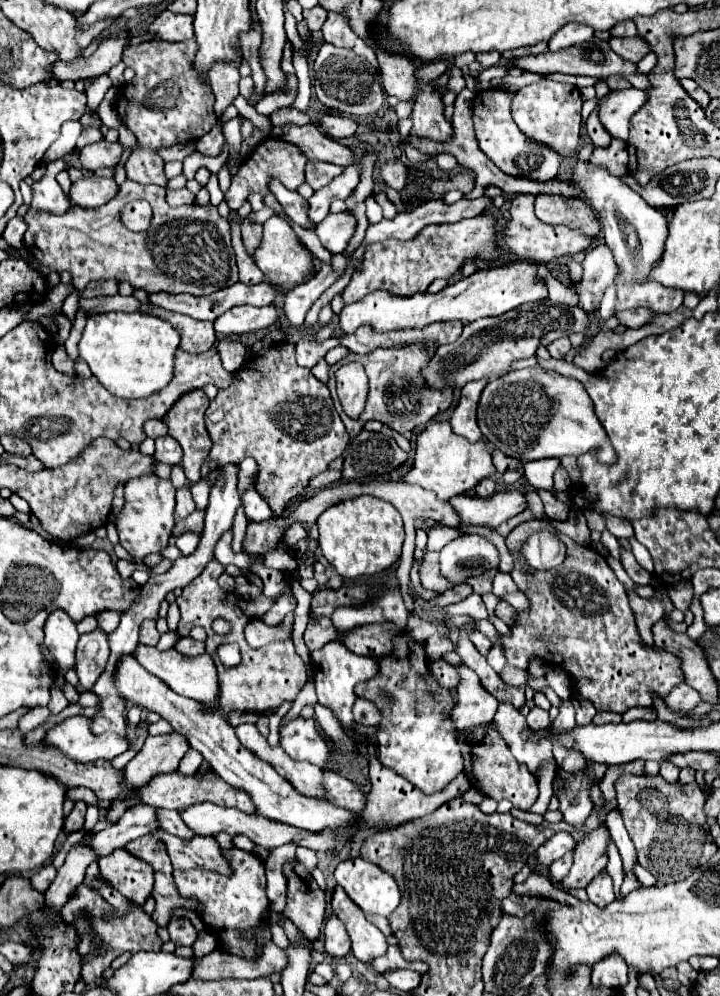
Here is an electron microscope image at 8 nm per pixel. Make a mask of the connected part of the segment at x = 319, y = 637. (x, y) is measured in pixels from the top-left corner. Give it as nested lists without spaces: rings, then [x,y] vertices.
[[[310,615],[310,623],[304,631],[304,641],[308,645],[310,651],[314,651],[316,647],[322,647],[324,643],[336,639],[336,631],[330,619],[318,619],[316,615]]]

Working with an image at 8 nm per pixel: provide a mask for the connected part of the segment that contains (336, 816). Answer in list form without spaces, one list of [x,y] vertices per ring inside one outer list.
[[[122,655],[118,659],[112,679],[114,679],[114,687],[120,691],[120,695],[124,695],[126,701],[158,713],[174,727],[174,731],[182,733],[188,739],[190,747],[194,747],[204,755],[204,759],[228,785],[246,791],[252,797],[258,809],[258,815],[280,823],[288,823],[300,829],[308,829],[308,831],[322,831],[326,827],[342,827],[352,823],[354,815],[350,811],[336,807],[332,803],[318,803],[318,799],[300,795],[278,771],[274,771],[274,767],[268,761],[260,759],[258,755],[254,755],[254,751],[250,751],[240,743],[240,739],[236,737],[236,729],[222,715],[204,713],[198,701],[180,697],[178,693],[170,691],[166,683],[150,675],[132,655]]]

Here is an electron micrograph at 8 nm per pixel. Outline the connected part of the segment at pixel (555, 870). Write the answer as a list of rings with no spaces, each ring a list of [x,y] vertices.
[[[564,855],[560,861],[554,861],[552,867],[550,867],[550,873],[556,881],[560,881],[562,877],[566,877],[566,873],[570,871],[570,865],[572,865],[572,855]]]

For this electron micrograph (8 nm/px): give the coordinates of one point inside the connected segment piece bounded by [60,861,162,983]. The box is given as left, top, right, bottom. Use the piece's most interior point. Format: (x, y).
(102, 936)

